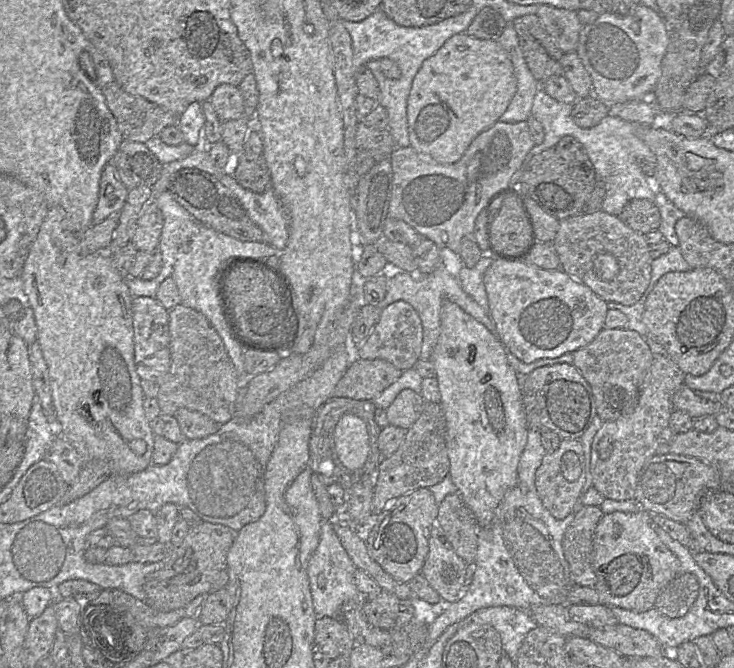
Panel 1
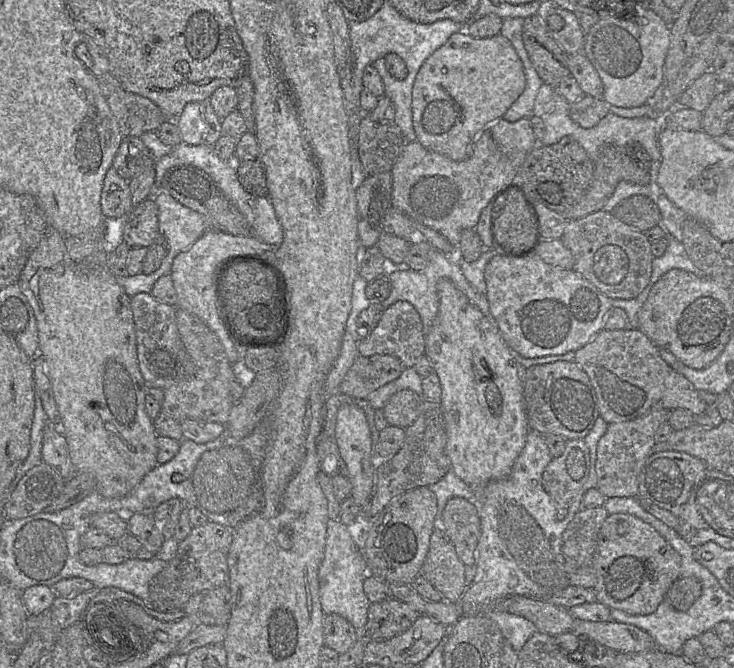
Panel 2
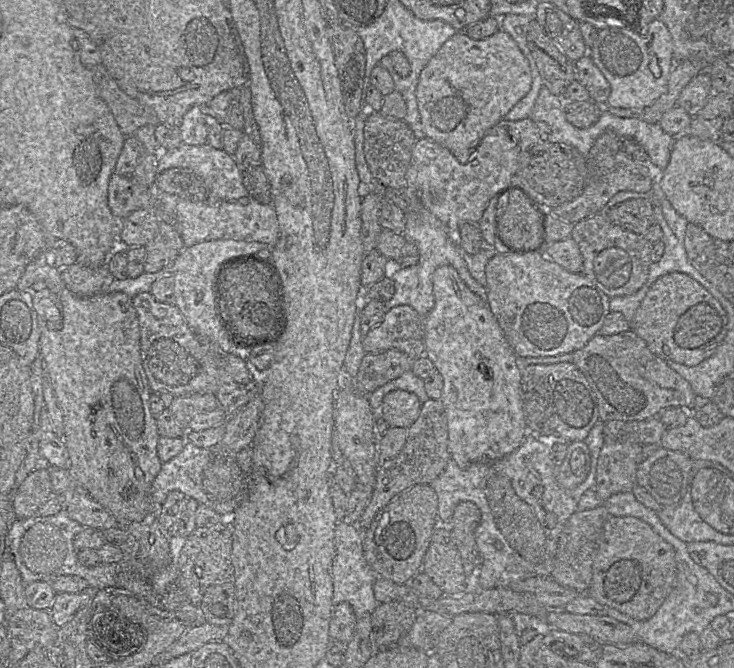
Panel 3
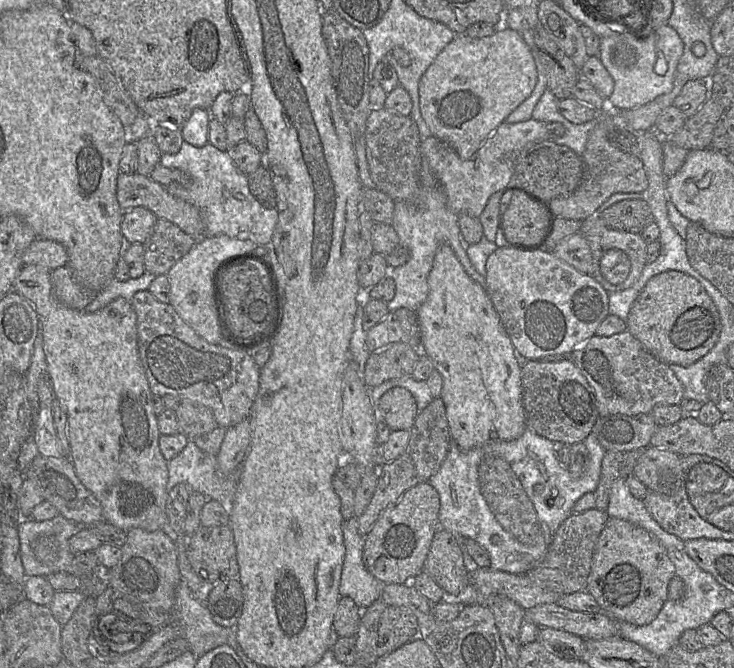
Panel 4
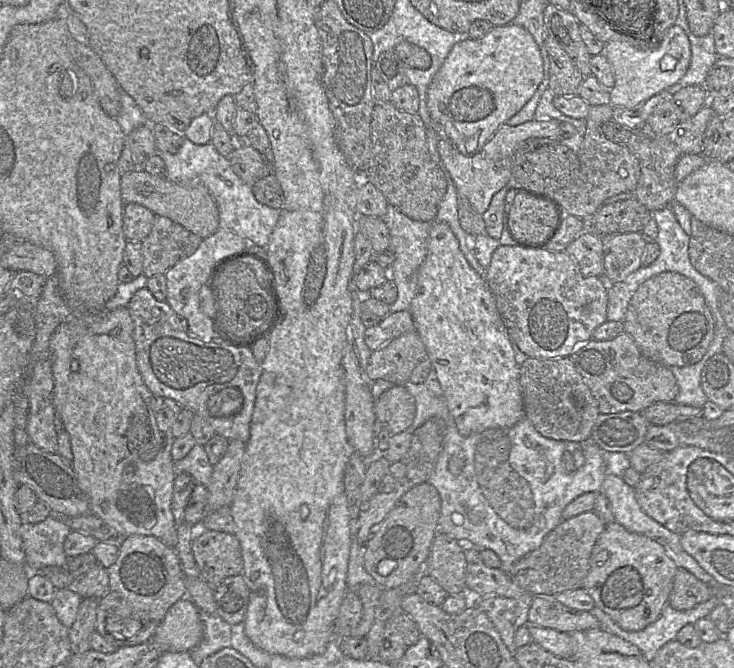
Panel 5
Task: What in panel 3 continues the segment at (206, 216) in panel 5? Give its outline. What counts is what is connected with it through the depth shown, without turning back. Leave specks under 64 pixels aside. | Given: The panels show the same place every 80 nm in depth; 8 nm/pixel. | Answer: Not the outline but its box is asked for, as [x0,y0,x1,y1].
[107,172,157,218]

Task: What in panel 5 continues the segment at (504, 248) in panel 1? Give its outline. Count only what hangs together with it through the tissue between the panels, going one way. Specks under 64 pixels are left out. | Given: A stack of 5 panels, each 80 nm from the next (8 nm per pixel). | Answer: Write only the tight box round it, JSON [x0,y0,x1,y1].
[508,193,562,245]

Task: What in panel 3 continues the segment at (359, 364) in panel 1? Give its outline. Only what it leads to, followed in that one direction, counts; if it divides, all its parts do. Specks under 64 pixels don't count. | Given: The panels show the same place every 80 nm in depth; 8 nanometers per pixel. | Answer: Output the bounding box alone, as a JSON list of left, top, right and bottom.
[355,349,413,394]

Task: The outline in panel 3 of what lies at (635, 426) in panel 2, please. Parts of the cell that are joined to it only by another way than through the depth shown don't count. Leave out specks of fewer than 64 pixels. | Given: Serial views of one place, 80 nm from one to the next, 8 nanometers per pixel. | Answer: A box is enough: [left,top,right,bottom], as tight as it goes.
[595,443,642,504]

